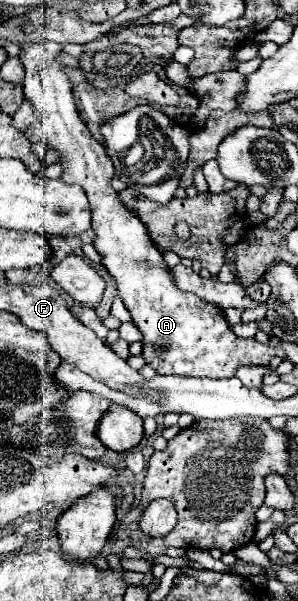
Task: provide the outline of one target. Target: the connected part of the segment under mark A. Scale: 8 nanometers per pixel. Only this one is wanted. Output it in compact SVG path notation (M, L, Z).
M33 42L33 44L21 44L21 62L25 68L25 78L23 78L23 90L27 100L35 106L35 134L39 136L41 144L55 148L61 154L61 164L63 164L63 176L61 180L67 184L79 184L91 204L93 212L93 232L95 240L93 246L101 254L101 264L107 268L107 272L115 278L117 282L117 292L119 298L123 300L125 308L131 314L133 324L141 330L143 334L143 358L149 366L157 370L157 374L177 374L177 376L195 376L195 378L233 378L239 366L269 366L271 358L275 358L275 350L271 346L265 346L257 340L241 340L233 334L231 326L227 324L223 310L217 308L211 302L201 300L199 296L193 296L191 292L181 292L177 284L173 284L173 274L169 272L169 266L163 260L163 254L157 250L157 246L151 242L145 224L133 212L121 204L119 194L113 190L111 180L113 180L113 162L109 160L105 148L97 144L97 140L91 136L89 128L85 128L85 122L81 120L75 100L73 100L73 90L71 90L71 80L63 70L63 64L59 62L59 54L63 48L55 42Z

